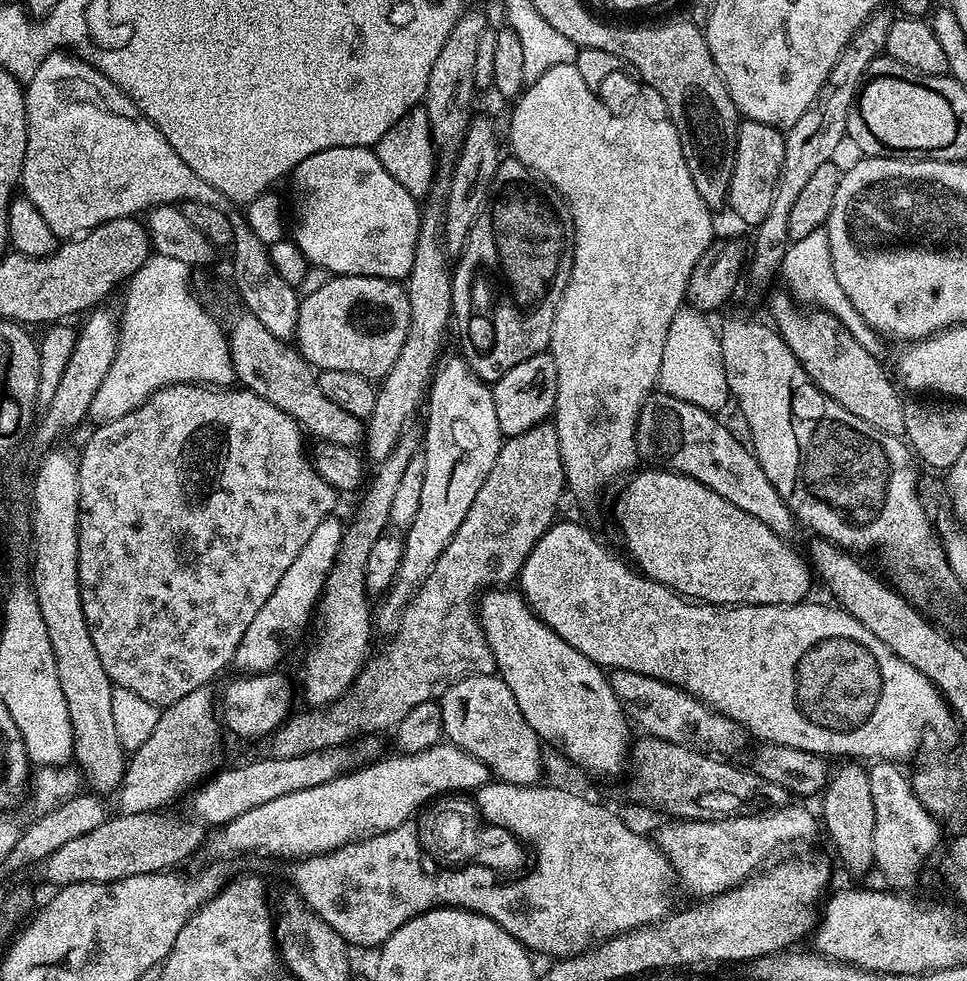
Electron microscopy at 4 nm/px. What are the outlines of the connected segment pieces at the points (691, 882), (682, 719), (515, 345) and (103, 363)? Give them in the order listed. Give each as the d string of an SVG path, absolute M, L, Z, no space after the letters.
M789 802L783 808L757 812L750 816L728 816L724 820L673 819L654 836L676 872L679 887L693 892L696 898L724 893L765 867L764 859L783 844L804 844L816 836L817 813Z
M621 668L609 671L607 677L620 703L629 709L636 708L635 723L637 720L645 728L643 731L647 735L656 736L659 740L669 740L675 744L691 742L693 745L703 746L720 754L728 754L724 752L732 752L744 744L746 729L743 725L736 724L729 716L723 716L720 712L709 708L707 704L697 700L683 688L675 688L665 680L650 678L646 674Z
M501 159L496 185L451 269L452 320L460 327L458 352L478 379L495 382L518 362L549 351L554 314L572 269L575 229L572 212L553 184L545 184L518 159Z
M97 306L83 317L84 325L79 325L74 354L70 354L70 362L66 362L66 370L62 373L62 380L55 391L54 398L50 401L44 412L39 413L34 424L36 444L40 450L48 450L63 432L79 426L86 420L90 406L94 402L94 394L98 386L102 386L102 378L116 357L118 342L120 341L120 322L117 313L111 312L108 306Z

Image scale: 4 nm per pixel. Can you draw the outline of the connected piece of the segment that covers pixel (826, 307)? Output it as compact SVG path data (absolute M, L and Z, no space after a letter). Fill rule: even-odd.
M824 228L814 230L814 234L806 234L806 238L798 238L789 243L779 275L782 280L784 276L785 282L788 283L787 291L801 305L820 308L823 312L834 314L834 318L838 318L838 322L842 322L842 326L846 326L846 330L850 330L850 334L858 338L862 350L877 358L883 357L885 341L880 333L873 330L862 318L862 314L854 310L850 298L846 298L846 293L834 274L834 261L830 258L830 238Z

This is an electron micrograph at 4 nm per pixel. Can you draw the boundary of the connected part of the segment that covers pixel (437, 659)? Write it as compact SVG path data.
M545 422L517 436L507 437L500 445L500 453L490 474L486 474L486 482L482 482L482 490L478 490L470 511L466 513L466 518L462 518L462 526L458 526L454 538L450 538L446 550L442 550L438 562L434 562L428 577L420 583L416 593L401 612L399 621L391 633L392 641L389 642L384 656L378 657L377 660L369 659L351 689L339 700L329 704L323 714L304 710L308 712L300 712L297 716L296 713L289 715L288 719L267 737L267 755L273 760L301 756L323 748L347 745L355 741L358 734L380 734L383 728L395 729L414 706L443 696L444 689L450 684L455 684L457 680L463 680L465 676L493 675L496 672L494 654L486 642L486 634L479 619L473 618L478 612L474 596L472 600L466 589L448 589L444 588L444 584L507 585L507 580L511 576L513 579L518 569L526 562L530 550L536 545L536 540L542 538L544 531L557 519L556 507L560 504L560 495L563 492L566 492L564 463L555 423Z

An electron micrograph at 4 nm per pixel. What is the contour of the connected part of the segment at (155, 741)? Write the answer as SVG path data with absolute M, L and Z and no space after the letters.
M206 686L191 691L178 702L167 705L157 715L153 733L131 753L127 761L124 783L116 796L119 815L165 809L162 807L184 790L189 791L215 771L222 726L210 691Z

